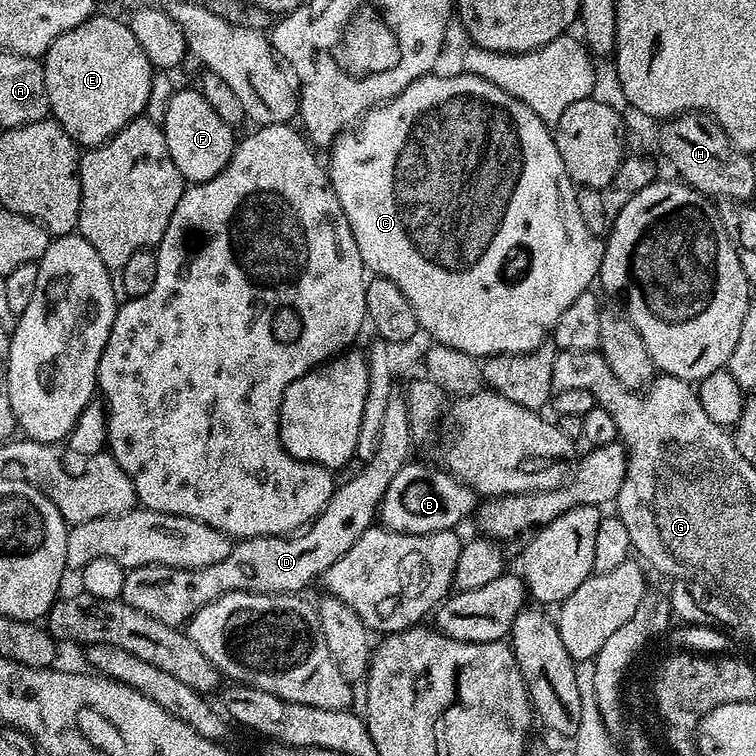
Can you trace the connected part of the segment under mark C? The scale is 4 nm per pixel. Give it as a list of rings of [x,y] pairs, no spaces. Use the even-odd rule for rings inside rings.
[[[429,74],[421,78],[421,80],[415,80],[413,84],[406,86],[406,90],[398,93],[393,100],[389,100],[371,109],[363,117],[362,123],[359,125],[359,127],[361,126],[360,132],[352,133],[351,130],[345,130],[332,141],[330,145],[332,157],[326,160],[328,176],[332,180],[332,189],[334,190],[334,194],[338,194],[338,202],[350,222],[350,230],[354,234],[354,242],[358,242],[358,254],[362,254],[362,262],[364,263],[365,269],[369,273],[394,282],[402,290],[402,294],[406,294],[410,306],[414,306],[417,325],[435,343],[445,344],[454,350],[465,352],[477,358],[529,352],[537,348],[538,345],[545,343],[546,330],[552,329],[558,322],[558,318],[562,318],[562,312],[566,310],[566,306],[570,306],[570,302],[574,302],[574,298],[578,298],[578,294],[589,291],[597,283],[600,274],[600,263],[604,257],[604,244],[602,243],[601,237],[592,236],[590,230],[586,230],[586,222],[582,222],[582,214],[578,214],[578,202],[576,201],[577,185],[573,184],[572,179],[566,174],[566,166],[562,166],[562,154],[558,154],[556,138],[550,131],[549,125],[544,124],[542,118],[538,118],[538,114],[534,114],[534,110],[530,110],[530,106],[518,102],[518,98],[506,94],[506,90],[498,90],[498,86],[486,82],[486,78],[478,78],[477,76],[467,74],[459,74],[460,76],[436,75]]]

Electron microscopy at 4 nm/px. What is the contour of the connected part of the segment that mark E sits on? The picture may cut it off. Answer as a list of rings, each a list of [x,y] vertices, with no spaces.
[[[93,14],[74,26],[74,30],[66,30],[66,34],[58,37],[42,57],[51,115],[64,127],[66,134],[85,149],[105,144],[129,122],[145,115],[154,75],[152,63],[146,58],[142,46],[138,46],[138,38],[134,38],[127,23],[123,19],[100,15]]]

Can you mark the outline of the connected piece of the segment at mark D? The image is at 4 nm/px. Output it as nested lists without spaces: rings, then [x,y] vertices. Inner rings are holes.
[[[393,394],[383,413],[380,440],[377,442],[376,453],[363,465],[357,476],[352,476],[344,485],[337,487],[332,493],[330,502],[322,509],[320,515],[307,525],[306,530],[299,534],[287,536],[249,536],[233,543],[230,554],[222,558],[222,562],[214,562],[214,566],[205,568],[167,568],[165,564],[151,564],[145,568],[133,568],[125,575],[123,599],[134,610],[142,610],[142,614],[150,614],[150,618],[156,618],[171,628],[180,628],[187,625],[188,621],[199,608],[206,606],[212,600],[224,596],[228,592],[259,592],[261,594],[300,594],[303,588],[311,580],[319,581],[346,550],[362,538],[362,534],[370,527],[378,516],[378,509],[390,482],[394,482],[394,474],[402,470],[404,464],[409,463],[414,445],[412,427],[408,417],[408,401],[403,395]]]

